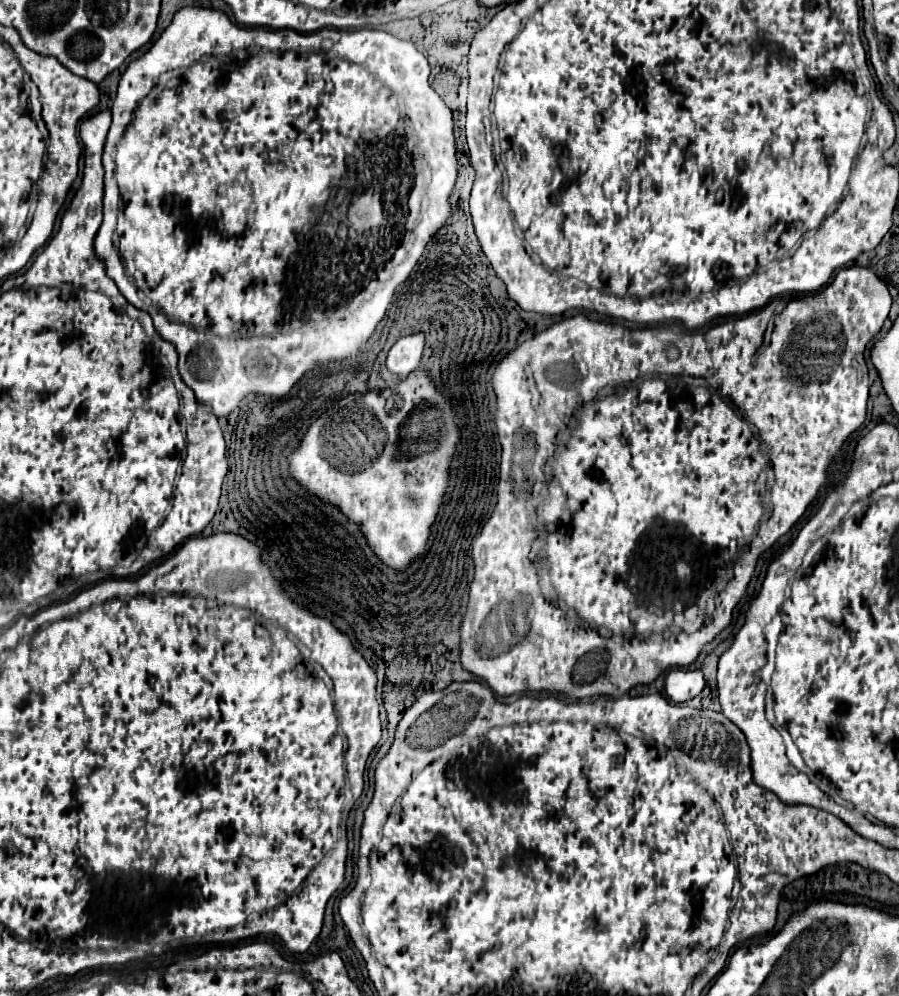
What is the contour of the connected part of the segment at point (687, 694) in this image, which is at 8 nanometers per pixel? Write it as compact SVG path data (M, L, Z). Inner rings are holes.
M672 670L666 676L666 694L674 704L684 704L698 696L706 686L700 670Z

